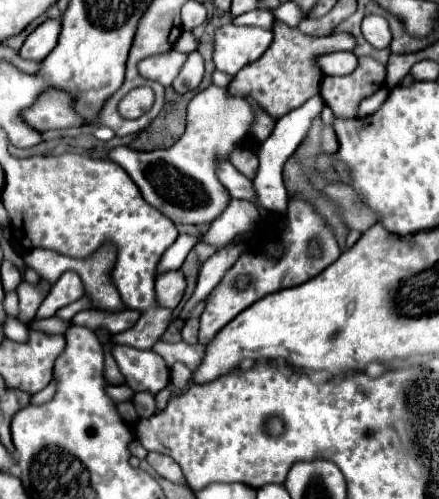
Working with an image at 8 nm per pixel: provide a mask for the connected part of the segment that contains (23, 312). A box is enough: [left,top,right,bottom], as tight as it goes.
[17,281,51,325]

